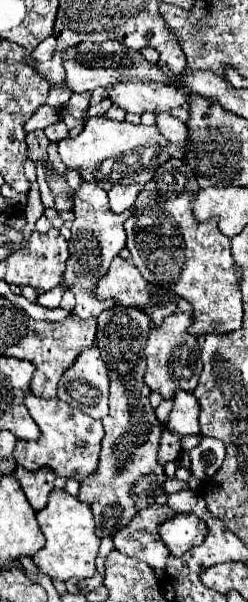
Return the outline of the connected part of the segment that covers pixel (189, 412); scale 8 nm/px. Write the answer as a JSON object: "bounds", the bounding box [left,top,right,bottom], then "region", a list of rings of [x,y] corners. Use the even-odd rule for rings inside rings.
{"bounds":[167,389,199,437],"region":[[[177,389],[173,395],[173,409],[167,421],[167,429],[173,429],[181,437],[185,435],[199,435],[199,421],[197,421],[197,399],[193,393]]]}

